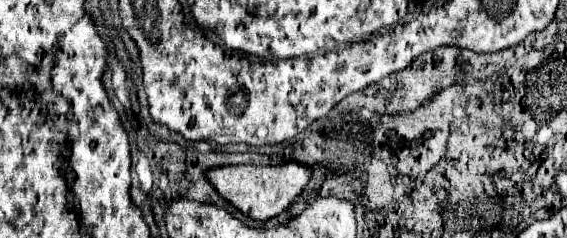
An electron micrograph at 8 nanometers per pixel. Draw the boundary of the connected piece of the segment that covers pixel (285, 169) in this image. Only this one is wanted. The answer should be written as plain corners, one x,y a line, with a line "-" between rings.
288,161
276,167
256,167
256,165
228,165
228,167
214,167
212,171
206,173
210,183
216,187
216,191
230,201
238,211
244,215
258,219
258,221
268,221
282,211
286,211
308,187
312,181
312,167

